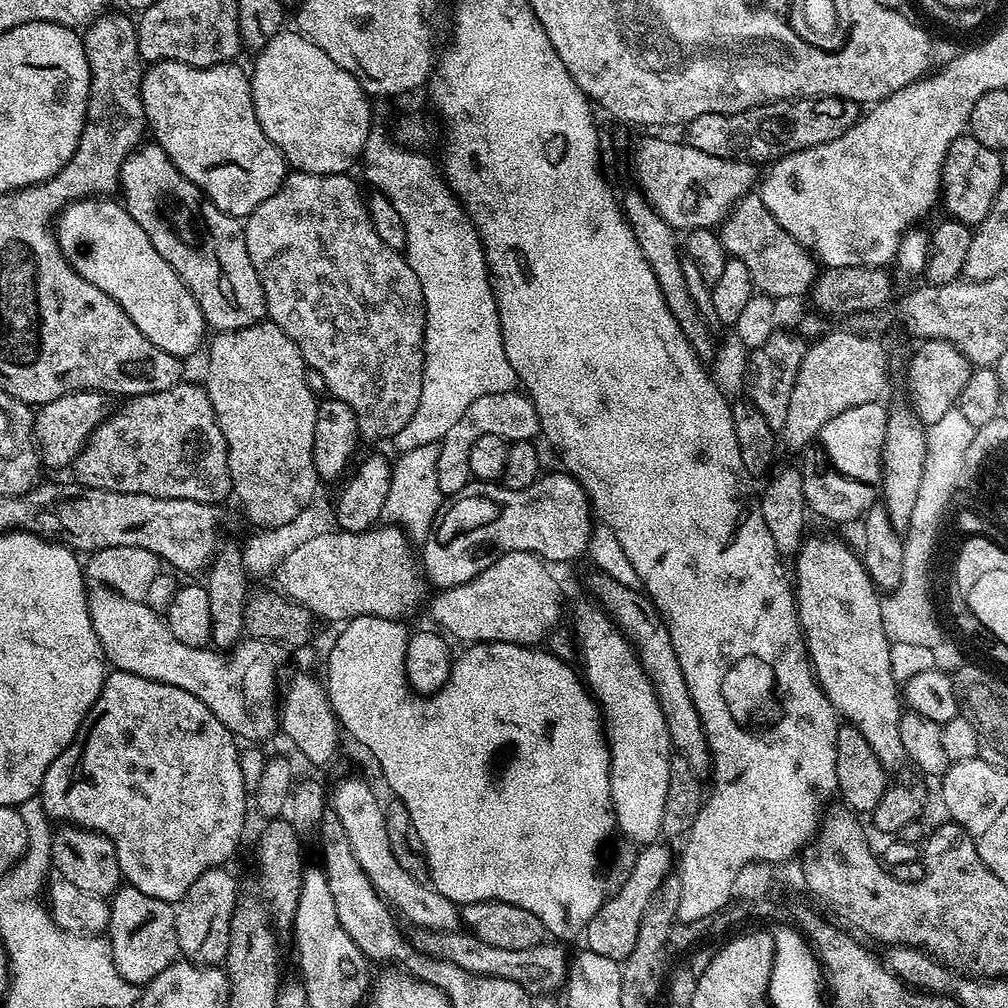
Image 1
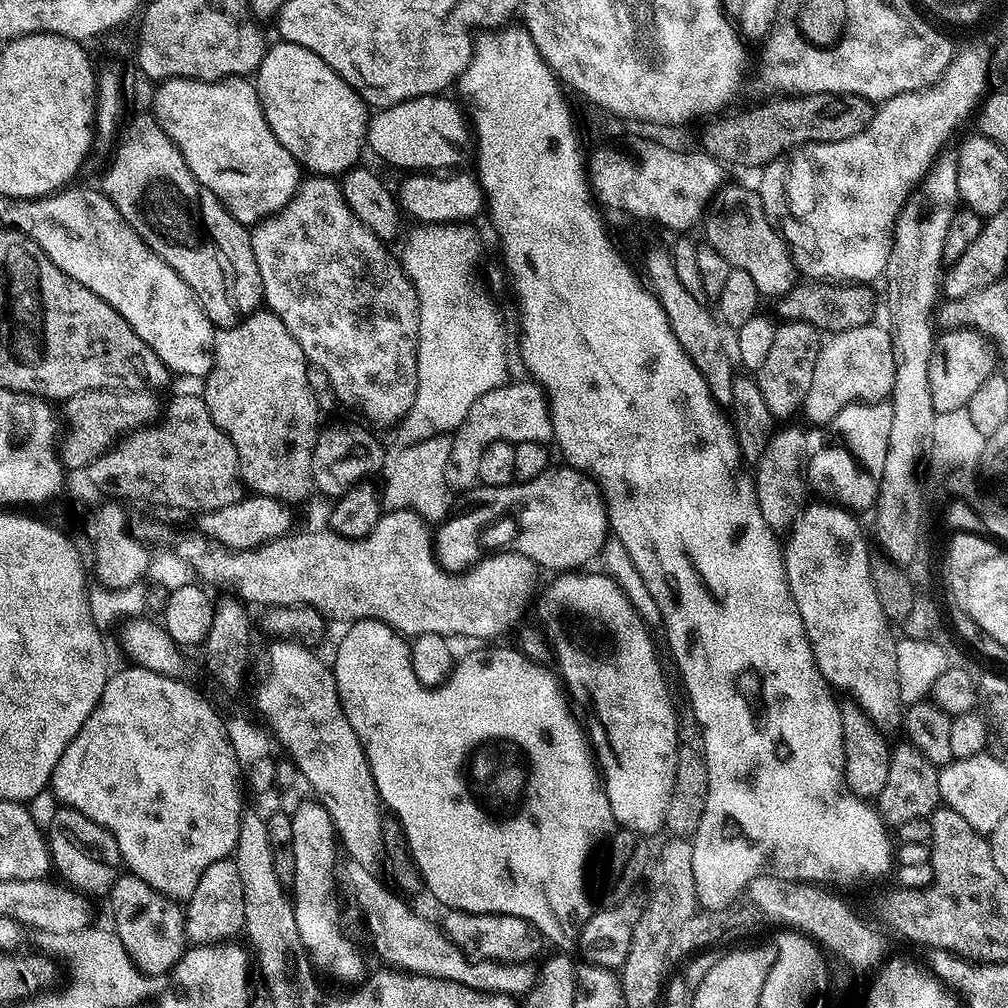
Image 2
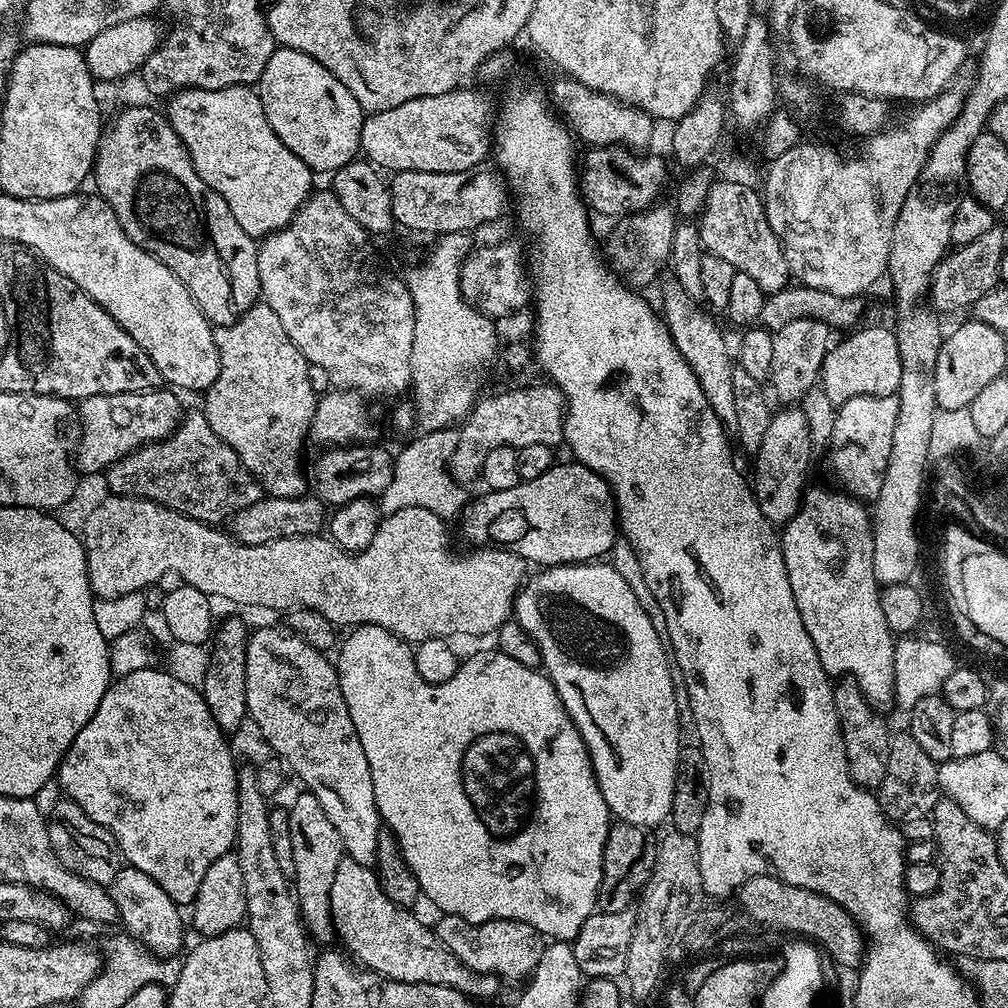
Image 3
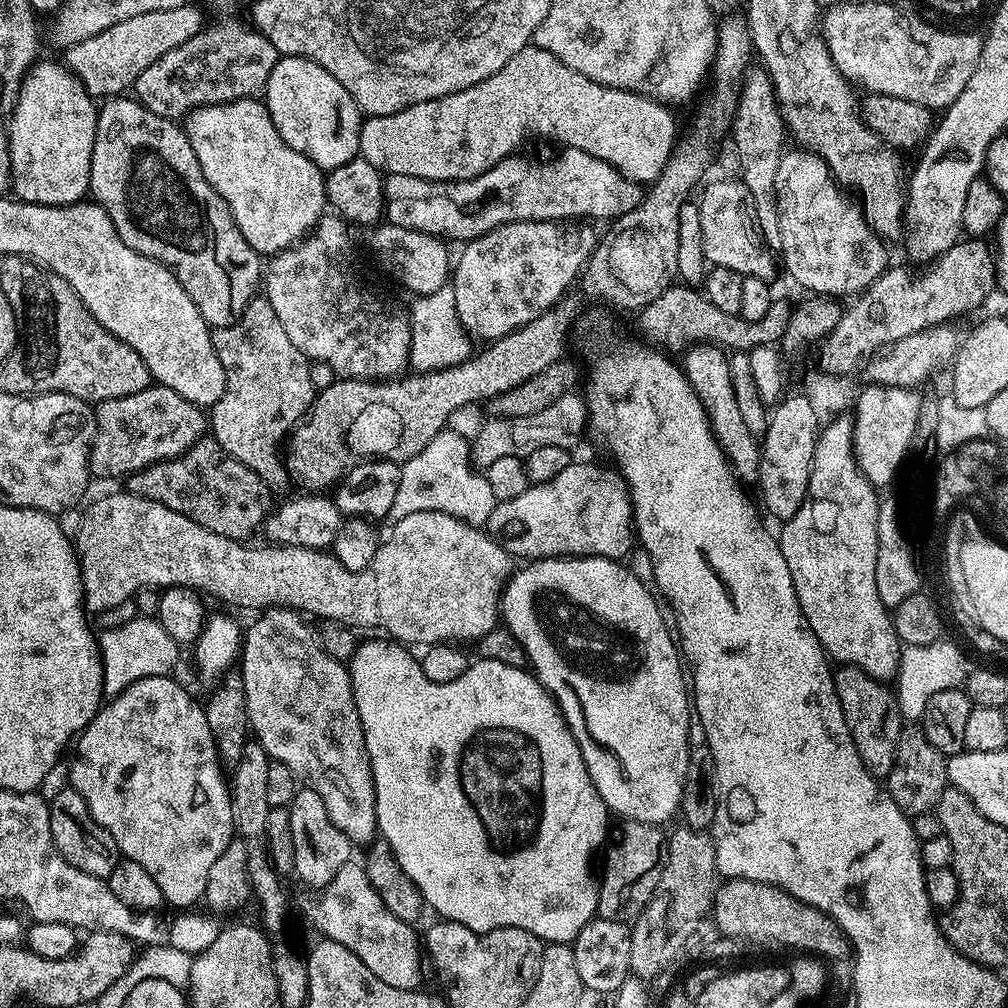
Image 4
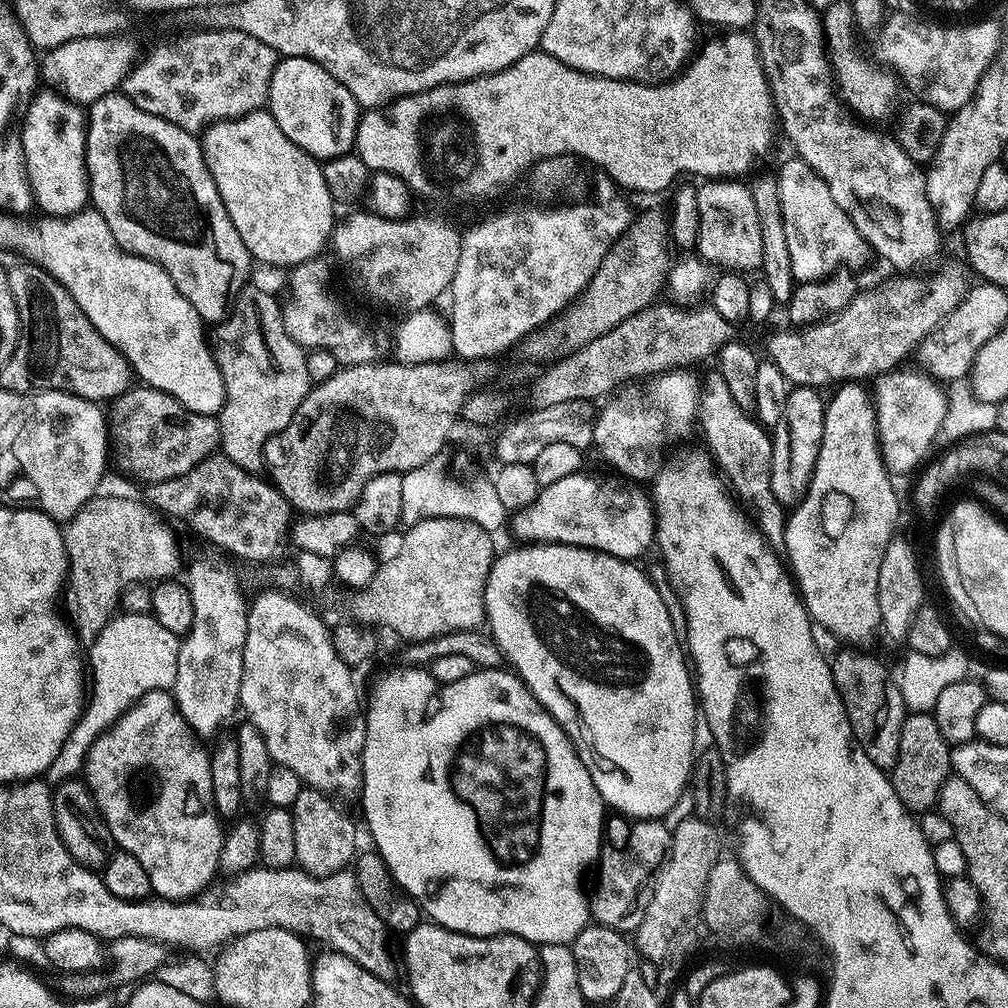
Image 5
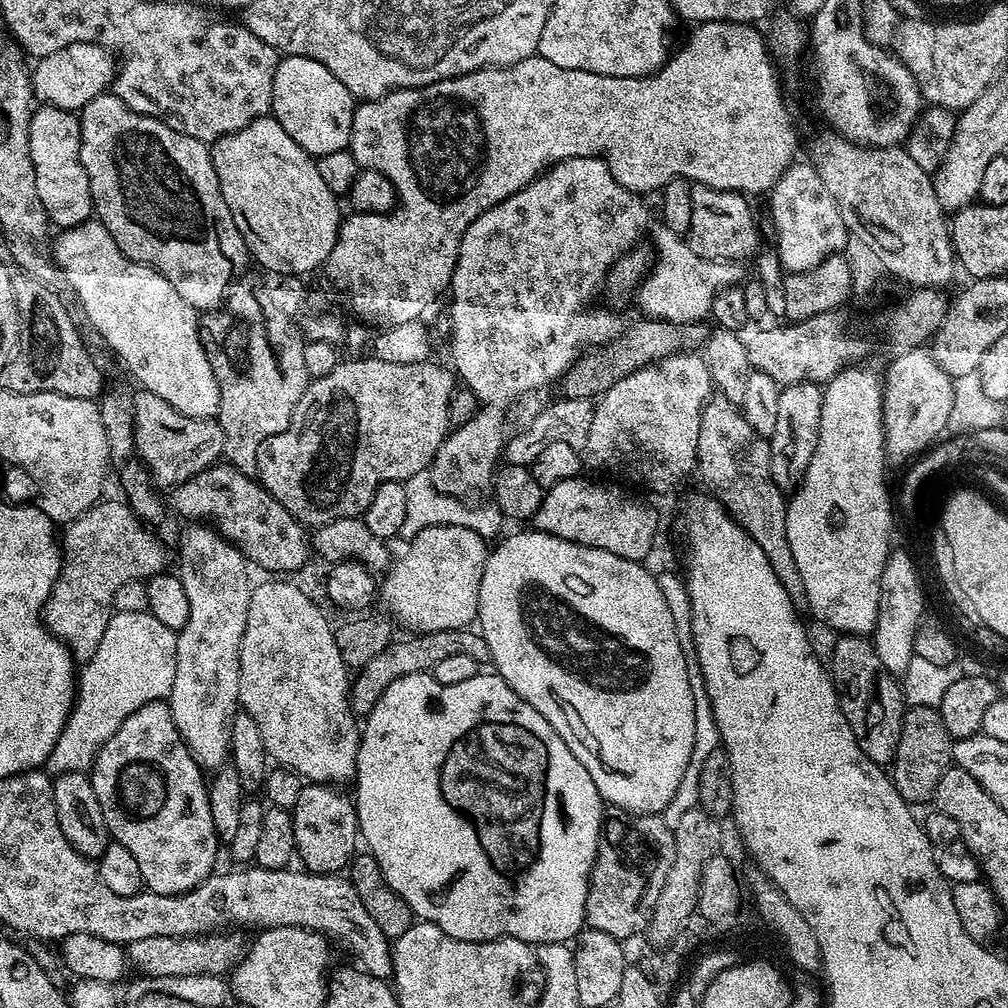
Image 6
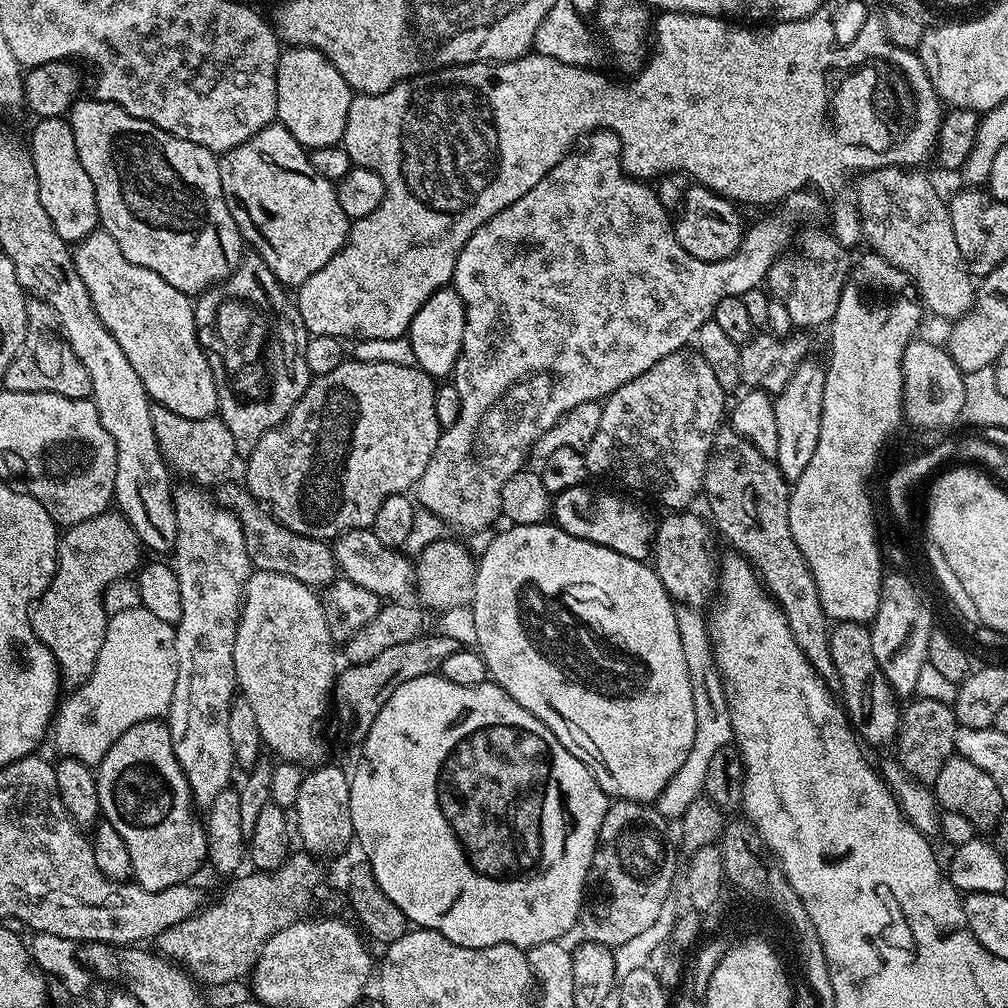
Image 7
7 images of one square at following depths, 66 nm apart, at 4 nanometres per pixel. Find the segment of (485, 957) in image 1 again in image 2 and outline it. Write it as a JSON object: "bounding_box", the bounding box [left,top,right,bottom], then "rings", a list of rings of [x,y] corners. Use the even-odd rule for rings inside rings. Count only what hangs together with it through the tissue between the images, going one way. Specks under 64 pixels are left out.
{"bounding_box":[342,860,538,998],"rings":[[[348,860],[345,865],[342,872],[348,875],[348,884],[368,918],[368,928],[376,942],[376,952],[388,963],[385,965],[418,976],[434,976],[458,982],[479,992],[500,992],[513,998],[523,997],[536,985],[538,968],[535,963],[508,964],[502,960],[477,960],[467,956],[437,921],[435,924],[434,921],[419,916],[404,901],[407,899],[403,895],[397,894],[387,883],[384,885],[375,876],[372,868],[358,866],[358,862],[353,860]]]}

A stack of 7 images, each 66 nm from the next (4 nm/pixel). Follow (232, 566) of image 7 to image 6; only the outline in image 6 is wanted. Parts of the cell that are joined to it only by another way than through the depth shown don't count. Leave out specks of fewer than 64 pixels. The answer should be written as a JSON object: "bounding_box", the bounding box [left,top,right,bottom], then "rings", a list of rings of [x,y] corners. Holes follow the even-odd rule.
{"bounding_box":[166,522,252,770],"rings":[[[196,522],[181,534],[178,578],[190,602],[190,618],[176,637],[174,686],[166,703],[190,754],[205,770],[220,768],[230,756],[230,726],[240,703],[240,647],[252,597],[248,571],[244,555],[215,527]]]}

